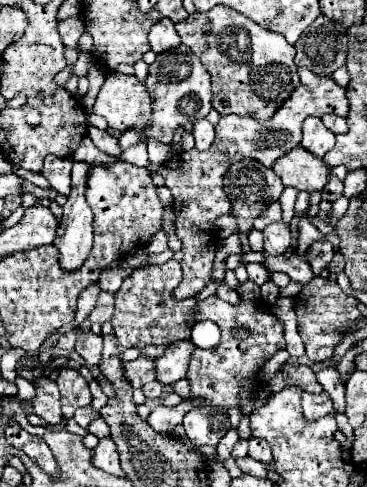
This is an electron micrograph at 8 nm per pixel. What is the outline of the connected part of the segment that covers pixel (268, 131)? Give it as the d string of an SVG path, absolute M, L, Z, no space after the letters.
M304 67L298 69L300 85L294 89L290 99L274 113L272 121L258 123L252 117L238 117L238 115L224 115L216 125L216 139L210 149L198 151L192 149L188 153L178 153L166 165L148 165L148 169L160 171L164 175L164 185L172 191L174 197L174 213L176 213L176 235L182 239L184 259L180 261L184 279L174 289L176 299L186 299L198 295L210 281L212 281L212 267L214 267L216 237L212 233L214 219L220 215L230 213L230 201L224 193L222 177L228 167L242 157L252 157L272 167L278 157L282 157L292 147L300 145L300 129L302 121L308 115L322 117L326 113L336 113L346 117L348 115L348 95L346 87L340 87L332 77L320 77Z

